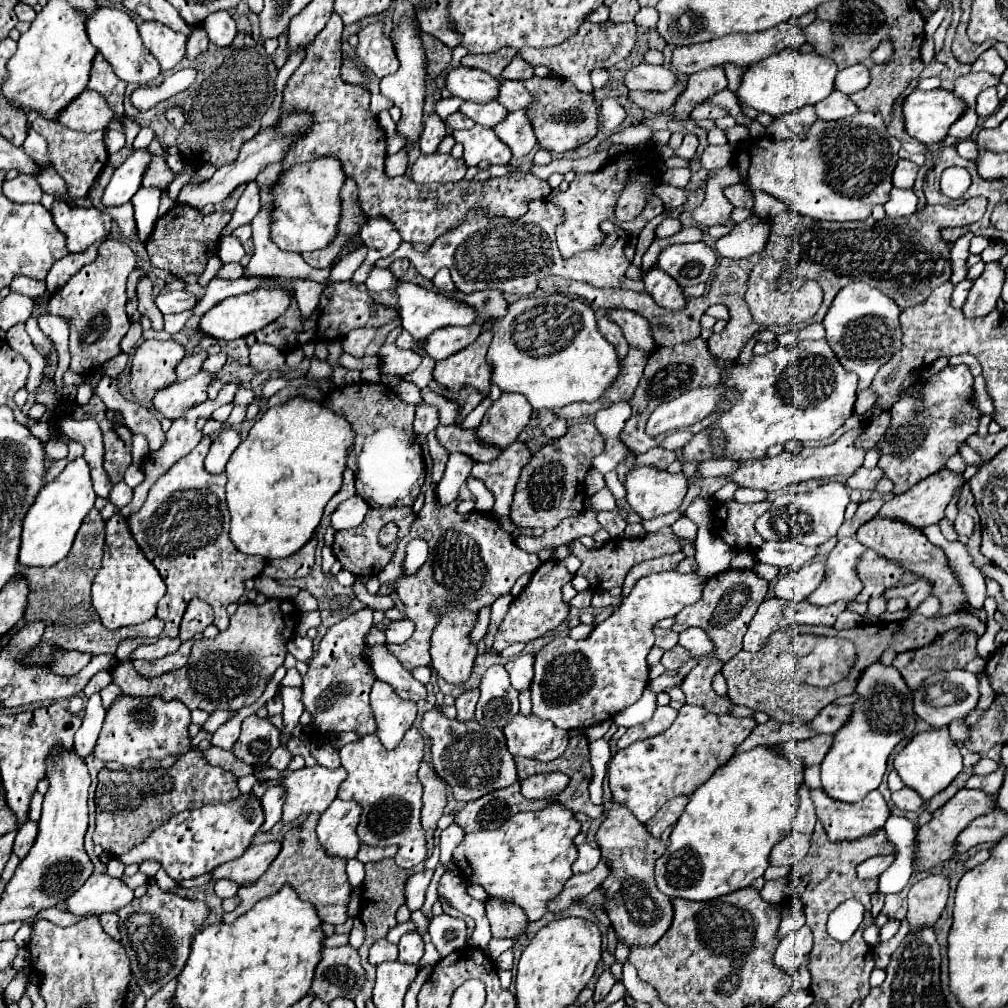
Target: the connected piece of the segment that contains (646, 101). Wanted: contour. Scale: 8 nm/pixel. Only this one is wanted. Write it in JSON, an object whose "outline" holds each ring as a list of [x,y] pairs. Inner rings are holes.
{"outline":[[[682,84],[674,86],[668,92],[644,92],[644,90],[636,90],[636,92],[630,92],[630,98],[640,108],[644,108],[648,112],[654,112],[654,114],[660,114],[660,112],[668,112],[670,106],[674,106],[674,102],[682,94],[682,90],[684,90]]]}

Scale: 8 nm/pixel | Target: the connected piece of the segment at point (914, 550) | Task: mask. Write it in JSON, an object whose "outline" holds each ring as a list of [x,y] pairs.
{"outline":[[[874,516],[872,520],[868,520],[866,524],[862,524],[856,532],[856,538],[858,542],[862,542],[866,548],[872,548],[880,554],[884,554],[886,558],[892,558],[892,560],[898,560],[904,564],[906,570],[926,578],[930,584],[932,584],[932,594],[940,598],[942,602],[942,608],[938,614],[950,614],[950,612],[956,612],[962,608],[964,604],[964,594],[960,590],[960,586],[956,584],[954,580],[954,574],[948,566],[948,556],[946,552],[940,548],[940,546],[934,546],[928,542],[928,538],[924,538],[922,530],[906,524],[906,522],[900,522],[900,520],[894,520],[894,518],[882,518],[882,516]]]}

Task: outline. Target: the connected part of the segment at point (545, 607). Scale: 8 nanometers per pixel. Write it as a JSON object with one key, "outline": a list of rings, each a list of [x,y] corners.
{"outline":[[[560,560],[544,562],[532,574],[530,584],[524,588],[524,612],[520,616],[514,616],[514,618],[508,616],[508,624],[504,622],[500,626],[500,630],[496,632],[496,640],[494,640],[494,646],[492,646],[494,652],[500,654],[510,644],[530,642],[530,640],[536,640],[536,638],[546,636],[548,632],[556,630],[568,618],[568,612],[570,612],[570,608],[562,600],[562,586],[570,580],[572,580],[572,574],[564,568],[564,564]]]}

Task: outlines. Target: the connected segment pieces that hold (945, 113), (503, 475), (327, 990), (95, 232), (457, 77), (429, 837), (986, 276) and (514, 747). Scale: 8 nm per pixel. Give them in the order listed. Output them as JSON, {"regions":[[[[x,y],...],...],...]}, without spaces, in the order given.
{"regions":[[[[914,90],[902,102],[904,128],[908,136],[922,144],[936,144],[946,134],[952,122],[960,118],[964,102],[950,90]]],[[[516,440],[510,446],[506,446],[496,460],[488,464],[476,462],[476,466],[472,468],[470,476],[476,480],[482,480],[496,496],[494,514],[498,516],[510,514],[514,486],[520,478],[522,468],[530,462],[530,458],[532,458],[530,448],[524,442]]],[[[350,944],[324,948],[310,992],[314,992],[326,1004],[340,996],[354,1000],[362,990],[364,980],[366,972],[360,964],[358,950],[354,950]]],[[[54,202],[52,216],[64,232],[70,252],[86,252],[94,242],[106,240],[110,234],[112,218],[94,206],[70,208],[68,204]]],[[[456,66],[448,70],[444,78],[446,90],[452,92],[452,96],[464,98],[464,100],[476,100],[476,102],[488,102],[496,98],[496,86],[498,78],[492,78],[484,70],[478,68],[466,68]]],[[[422,760],[420,770],[418,770],[418,778],[424,786],[424,796],[422,796],[422,826],[424,826],[425,837],[427,841],[427,854],[429,858],[434,850],[434,830],[436,830],[436,822],[442,818],[444,808],[446,808],[446,792],[448,792],[448,784],[436,774],[436,770],[432,768],[432,764],[428,760]]],[[[988,262],[982,276],[974,280],[968,300],[962,306],[964,314],[968,316],[984,316],[990,310],[996,308],[996,302],[1000,298],[1000,290],[1004,284],[1004,268],[1000,262]]],[[[518,714],[512,718],[512,722],[504,728],[504,736],[512,756],[534,758],[540,762],[560,758],[568,748],[568,732],[548,720],[536,718],[534,714]]]]}

